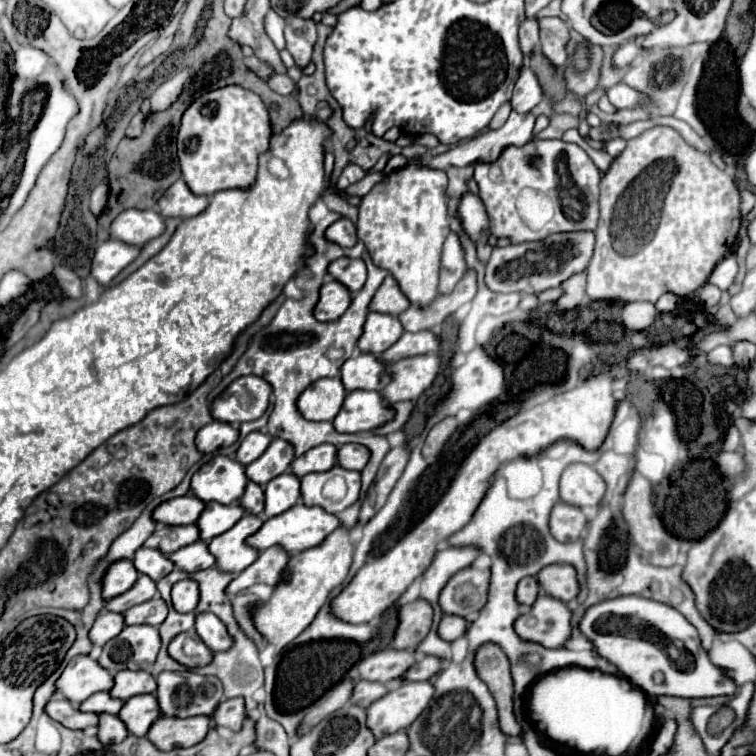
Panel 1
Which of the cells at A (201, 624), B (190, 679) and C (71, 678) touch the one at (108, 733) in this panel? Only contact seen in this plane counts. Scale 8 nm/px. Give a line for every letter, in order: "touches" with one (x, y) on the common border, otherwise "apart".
A: apart
B: apart
C: apart

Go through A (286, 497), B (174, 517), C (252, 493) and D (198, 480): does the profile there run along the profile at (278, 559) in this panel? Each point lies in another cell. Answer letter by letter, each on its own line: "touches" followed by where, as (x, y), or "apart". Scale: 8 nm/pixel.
A: apart
B: apart
C: apart
D: apart

